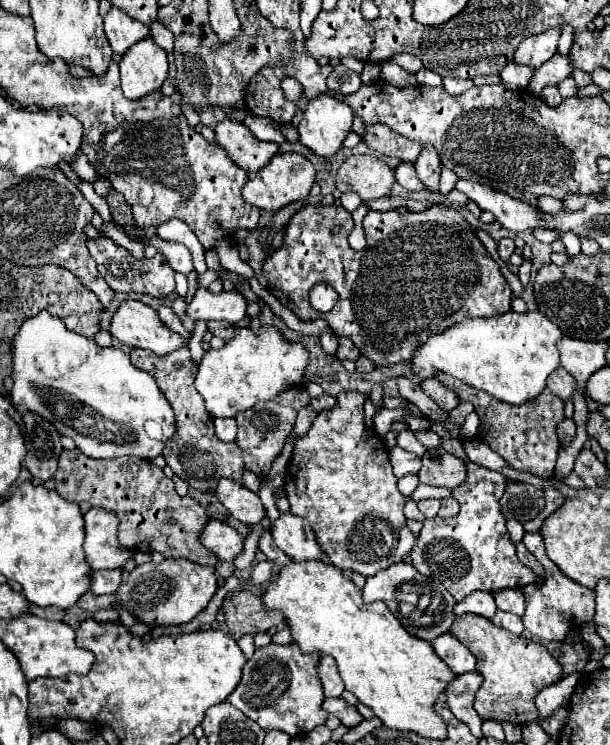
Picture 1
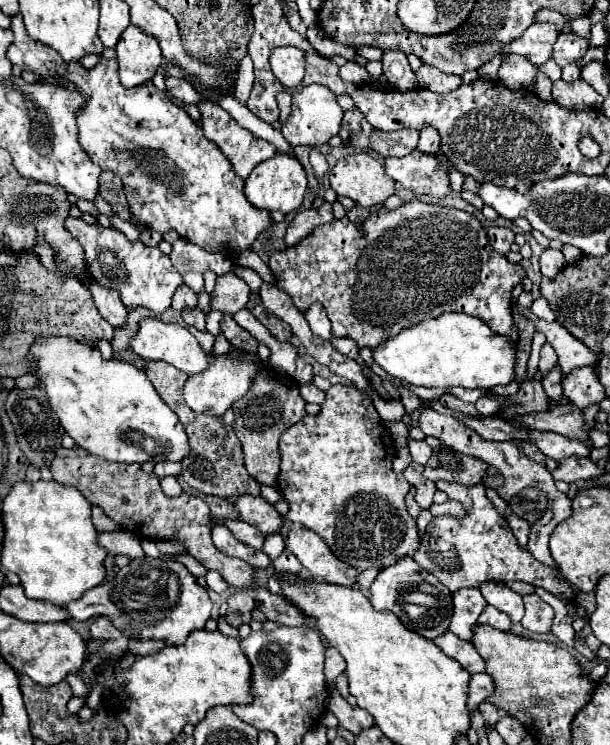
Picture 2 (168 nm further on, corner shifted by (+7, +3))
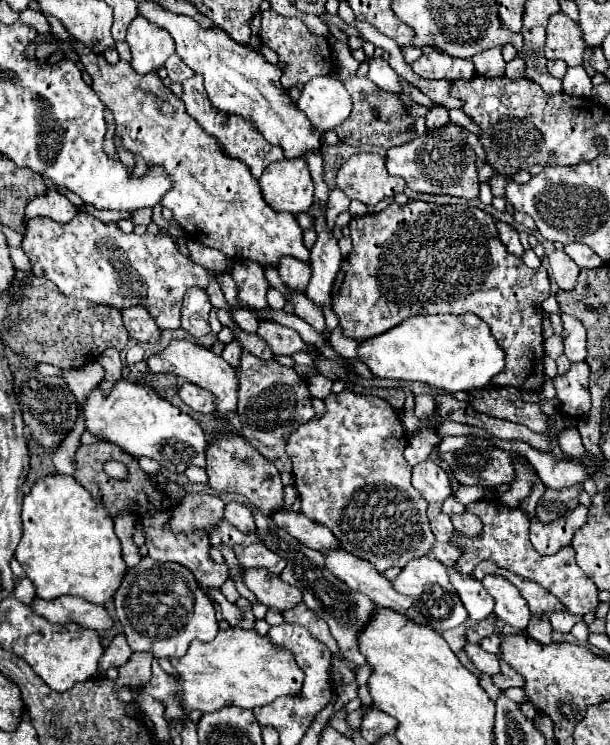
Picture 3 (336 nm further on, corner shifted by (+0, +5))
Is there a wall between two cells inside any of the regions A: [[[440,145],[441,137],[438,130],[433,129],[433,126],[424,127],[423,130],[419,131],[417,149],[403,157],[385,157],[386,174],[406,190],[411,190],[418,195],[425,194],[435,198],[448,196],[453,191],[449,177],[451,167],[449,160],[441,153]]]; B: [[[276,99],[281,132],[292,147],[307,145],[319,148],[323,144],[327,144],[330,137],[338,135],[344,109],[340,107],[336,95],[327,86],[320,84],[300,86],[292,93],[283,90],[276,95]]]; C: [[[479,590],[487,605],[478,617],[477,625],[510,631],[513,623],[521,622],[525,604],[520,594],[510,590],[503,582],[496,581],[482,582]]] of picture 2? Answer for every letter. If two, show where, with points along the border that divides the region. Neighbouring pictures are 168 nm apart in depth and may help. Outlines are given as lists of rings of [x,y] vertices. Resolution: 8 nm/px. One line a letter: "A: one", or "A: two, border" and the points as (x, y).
A: two, border (416, 149), (426, 153), (441, 153)
B: two, border (292, 93), (290, 96), (291, 110), (282, 124)
C: two, border (487, 605), (490, 604), (499, 609), (513, 622)

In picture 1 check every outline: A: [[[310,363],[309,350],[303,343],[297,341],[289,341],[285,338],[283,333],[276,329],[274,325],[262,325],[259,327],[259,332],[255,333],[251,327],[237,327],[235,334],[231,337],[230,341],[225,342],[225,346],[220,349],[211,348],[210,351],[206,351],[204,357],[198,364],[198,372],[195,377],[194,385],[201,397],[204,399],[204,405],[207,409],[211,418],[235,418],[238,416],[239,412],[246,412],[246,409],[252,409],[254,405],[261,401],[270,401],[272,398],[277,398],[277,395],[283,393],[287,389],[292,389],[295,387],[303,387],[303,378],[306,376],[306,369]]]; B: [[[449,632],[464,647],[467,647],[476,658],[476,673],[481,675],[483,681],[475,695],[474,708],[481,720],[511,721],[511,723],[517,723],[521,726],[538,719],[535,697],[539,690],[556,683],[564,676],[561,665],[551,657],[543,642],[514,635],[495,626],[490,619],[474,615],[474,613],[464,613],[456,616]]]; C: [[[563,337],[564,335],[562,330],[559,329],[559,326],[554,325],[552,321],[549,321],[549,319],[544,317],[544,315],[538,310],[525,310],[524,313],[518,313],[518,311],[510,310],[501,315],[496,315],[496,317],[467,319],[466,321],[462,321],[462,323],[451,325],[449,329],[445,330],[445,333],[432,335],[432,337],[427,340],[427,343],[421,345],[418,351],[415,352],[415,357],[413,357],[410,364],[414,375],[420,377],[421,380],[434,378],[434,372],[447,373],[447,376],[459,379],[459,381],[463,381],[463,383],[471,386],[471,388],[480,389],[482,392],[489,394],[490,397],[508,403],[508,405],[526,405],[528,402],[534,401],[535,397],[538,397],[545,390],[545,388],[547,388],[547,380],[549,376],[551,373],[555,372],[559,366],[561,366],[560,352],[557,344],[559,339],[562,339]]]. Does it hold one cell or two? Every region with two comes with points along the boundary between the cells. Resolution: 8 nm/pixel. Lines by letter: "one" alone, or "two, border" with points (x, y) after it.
A: one
B: one
C: one

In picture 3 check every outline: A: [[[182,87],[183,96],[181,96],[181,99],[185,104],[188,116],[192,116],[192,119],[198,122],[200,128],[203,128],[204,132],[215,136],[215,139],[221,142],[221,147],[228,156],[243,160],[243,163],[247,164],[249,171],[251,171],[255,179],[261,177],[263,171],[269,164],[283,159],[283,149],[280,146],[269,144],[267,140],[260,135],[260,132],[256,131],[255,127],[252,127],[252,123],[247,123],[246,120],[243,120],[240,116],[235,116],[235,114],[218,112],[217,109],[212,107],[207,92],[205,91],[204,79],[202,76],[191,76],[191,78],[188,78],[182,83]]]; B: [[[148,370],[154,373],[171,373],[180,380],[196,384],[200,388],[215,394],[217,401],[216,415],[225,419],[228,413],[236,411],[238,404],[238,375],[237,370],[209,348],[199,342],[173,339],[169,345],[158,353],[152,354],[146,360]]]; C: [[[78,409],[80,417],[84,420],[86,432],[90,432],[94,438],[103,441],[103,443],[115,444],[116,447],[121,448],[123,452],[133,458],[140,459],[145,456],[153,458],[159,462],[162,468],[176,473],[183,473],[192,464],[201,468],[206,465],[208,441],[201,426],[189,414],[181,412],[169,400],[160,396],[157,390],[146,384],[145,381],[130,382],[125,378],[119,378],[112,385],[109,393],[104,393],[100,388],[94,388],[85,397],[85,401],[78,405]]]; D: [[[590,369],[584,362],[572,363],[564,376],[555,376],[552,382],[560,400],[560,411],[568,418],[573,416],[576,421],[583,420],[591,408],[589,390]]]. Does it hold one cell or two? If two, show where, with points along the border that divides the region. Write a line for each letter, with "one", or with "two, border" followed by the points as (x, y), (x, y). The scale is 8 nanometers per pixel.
A: one
B: one
C: one
D: one

